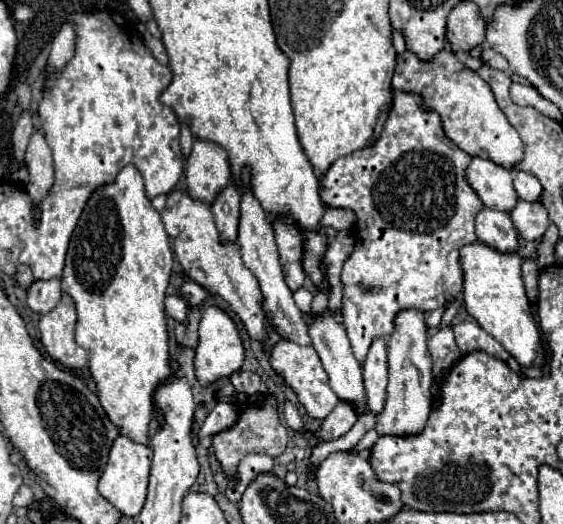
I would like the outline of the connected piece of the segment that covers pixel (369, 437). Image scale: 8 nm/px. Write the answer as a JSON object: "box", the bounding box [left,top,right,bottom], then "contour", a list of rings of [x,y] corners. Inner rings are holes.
{"box":[349,430,379,454],"contour":[[[369,430],[369,432],[359,440],[359,444],[357,444],[355,448],[351,448],[349,452],[351,452],[351,454],[355,454],[355,452],[361,452],[361,450],[369,450],[369,448],[377,442],[377,438],[379,438],[379,434],[377,434],[375,430]]]}

